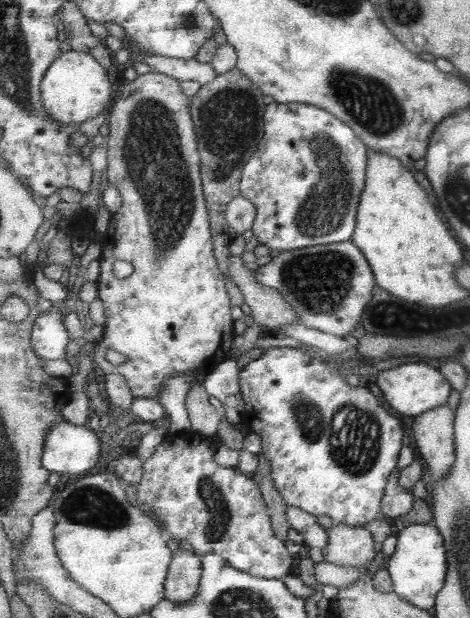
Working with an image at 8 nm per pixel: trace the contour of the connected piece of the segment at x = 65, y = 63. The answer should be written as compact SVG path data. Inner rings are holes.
M73 50L62 53L42 81L42 100L46 110L55 121L65 126L79 126L83 121L95 119L116 95L117 89L113 86L109 72L90 53Z

